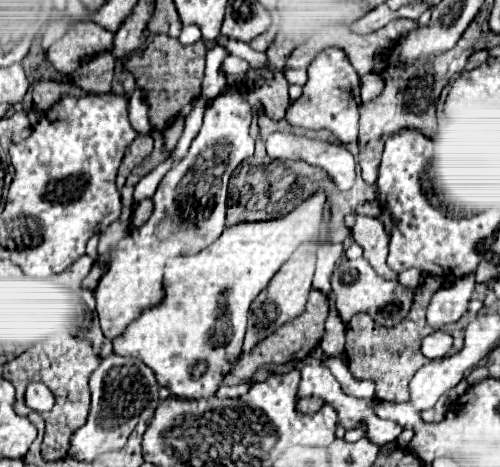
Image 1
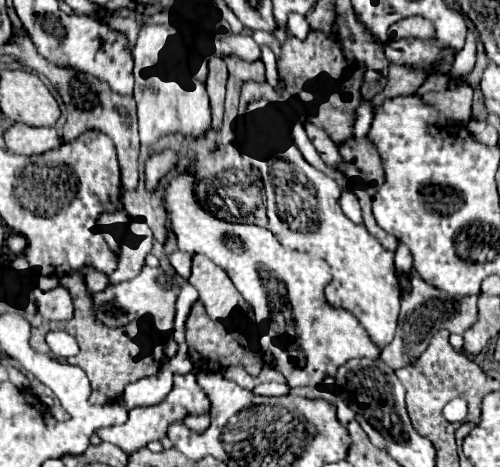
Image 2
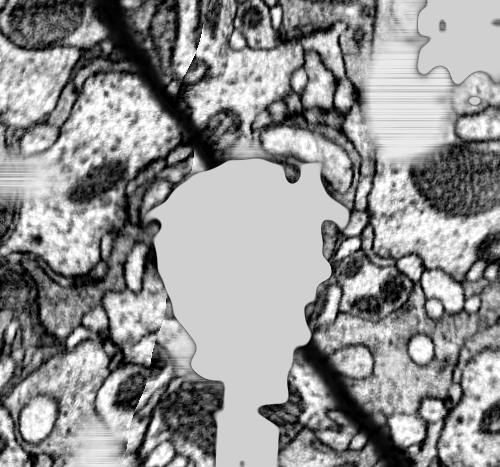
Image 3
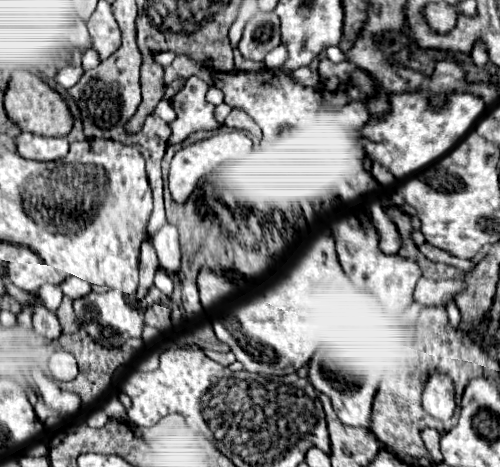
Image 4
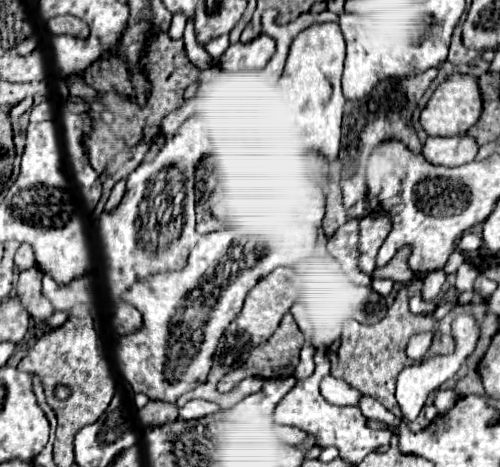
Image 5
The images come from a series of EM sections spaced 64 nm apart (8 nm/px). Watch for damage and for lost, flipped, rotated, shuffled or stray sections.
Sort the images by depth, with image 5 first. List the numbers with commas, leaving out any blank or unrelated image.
5, 2, 1, 4, 3

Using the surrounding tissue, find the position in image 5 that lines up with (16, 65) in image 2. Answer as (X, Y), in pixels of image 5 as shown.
(465, 67)

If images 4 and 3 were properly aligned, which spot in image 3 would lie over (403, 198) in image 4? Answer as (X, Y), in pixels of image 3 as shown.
(111, 218)

